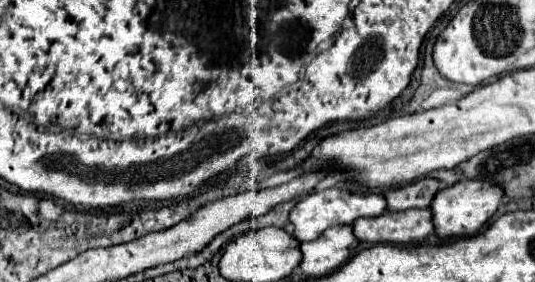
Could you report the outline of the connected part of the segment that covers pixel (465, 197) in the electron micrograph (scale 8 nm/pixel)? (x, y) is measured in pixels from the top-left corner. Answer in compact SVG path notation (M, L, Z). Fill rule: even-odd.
M464 179L452 187L438 191L430 205L436 237L448 239L448 237L476 235L482 229L482 225L494 215L502 197L504 197L504 193L500 187L488 185L486 181L478 181L478 179Z

